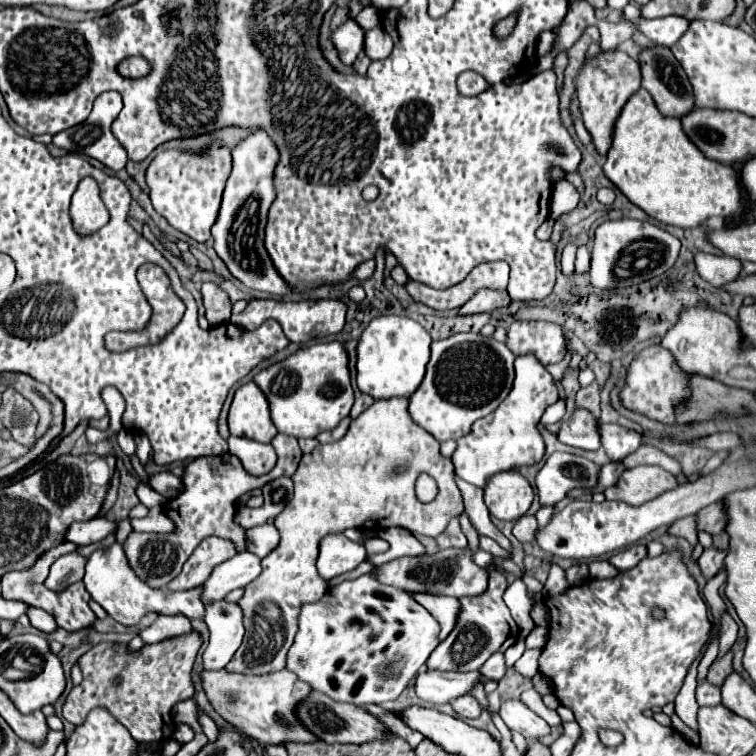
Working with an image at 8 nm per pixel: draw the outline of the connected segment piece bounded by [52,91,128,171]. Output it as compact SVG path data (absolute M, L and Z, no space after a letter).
M106 91L106 93L102 93L102 95L94 101L94 109L92 109L90 117L88 117L84 123L76 125L76 127L72 127L72 129L66 129L66 131L56 133L52 143L54 143L56 147L62 147L62 149L70 151L70 153L80 153L80 155L88 155L88 157L92 157L92 159L98 159L102 165L106 165L106 167L112 169L112 171L120 171L120 169L124 169L124 165L126 165L128 159L126 159L124 147L120 145L120 141L118 141L118 139L112 135L112 131L110 131L110 125L112 125L112 121L118 117L120 109L122 109L122 97L120 97L116 91Z

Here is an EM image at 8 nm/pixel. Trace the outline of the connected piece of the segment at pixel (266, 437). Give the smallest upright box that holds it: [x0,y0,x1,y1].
[228,381,278,443]

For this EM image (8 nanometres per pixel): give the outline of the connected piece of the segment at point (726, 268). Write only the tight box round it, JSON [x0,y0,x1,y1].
[696,253,742,287]

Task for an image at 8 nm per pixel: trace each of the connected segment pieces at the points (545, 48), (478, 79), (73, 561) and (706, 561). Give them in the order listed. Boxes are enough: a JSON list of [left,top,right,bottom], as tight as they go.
[[536,31,554,55],[457,71,489,96],[46,553,86,591],[698,547,726,579]]

